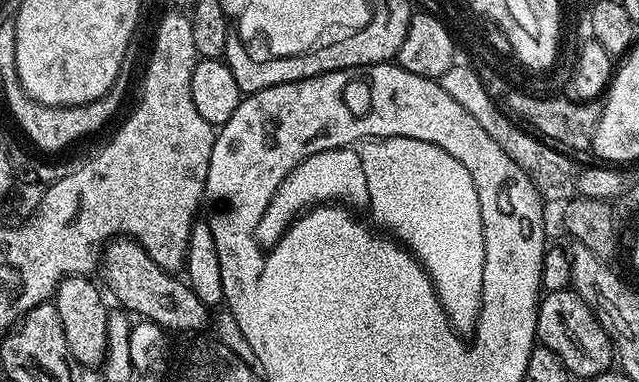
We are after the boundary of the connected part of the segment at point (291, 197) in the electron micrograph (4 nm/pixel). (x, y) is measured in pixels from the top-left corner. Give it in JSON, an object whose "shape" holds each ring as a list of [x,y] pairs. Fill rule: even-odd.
{"shape":[[[344,146],[316,152],[295,165],[278,185],[277,191],[267,204],[266,211],[258,221],[258,227],[255,228],[256,241],[261,248],[270,249],[270,246],[281,239],[292,219],[309,208],[336,202],[354,209],[362,209],[367,206],[368,201],[366,173],[362,168],[360,154],[355,148]]]}

